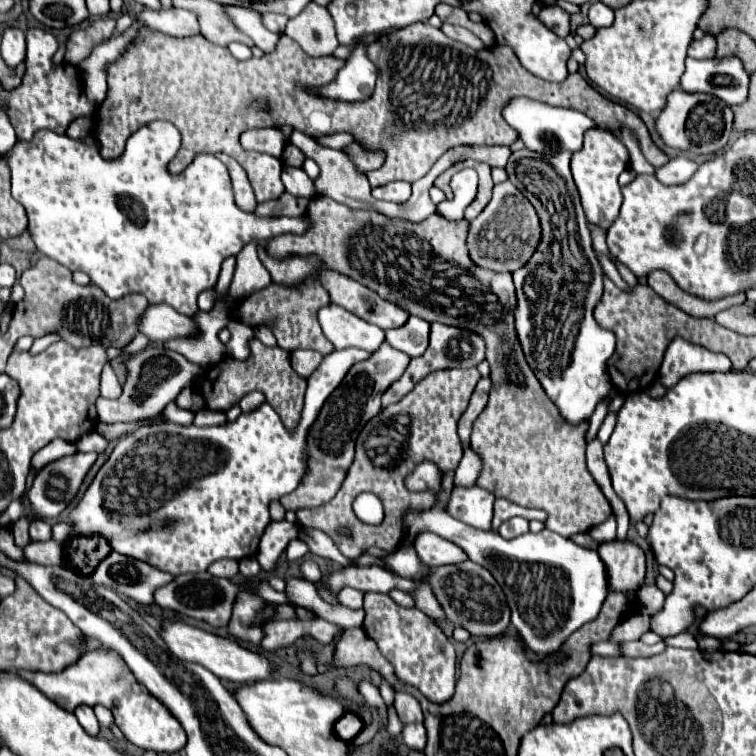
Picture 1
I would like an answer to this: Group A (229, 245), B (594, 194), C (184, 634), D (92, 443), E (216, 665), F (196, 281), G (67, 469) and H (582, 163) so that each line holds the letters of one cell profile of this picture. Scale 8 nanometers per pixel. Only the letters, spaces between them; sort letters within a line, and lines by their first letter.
A F
B H
C E
D
G

